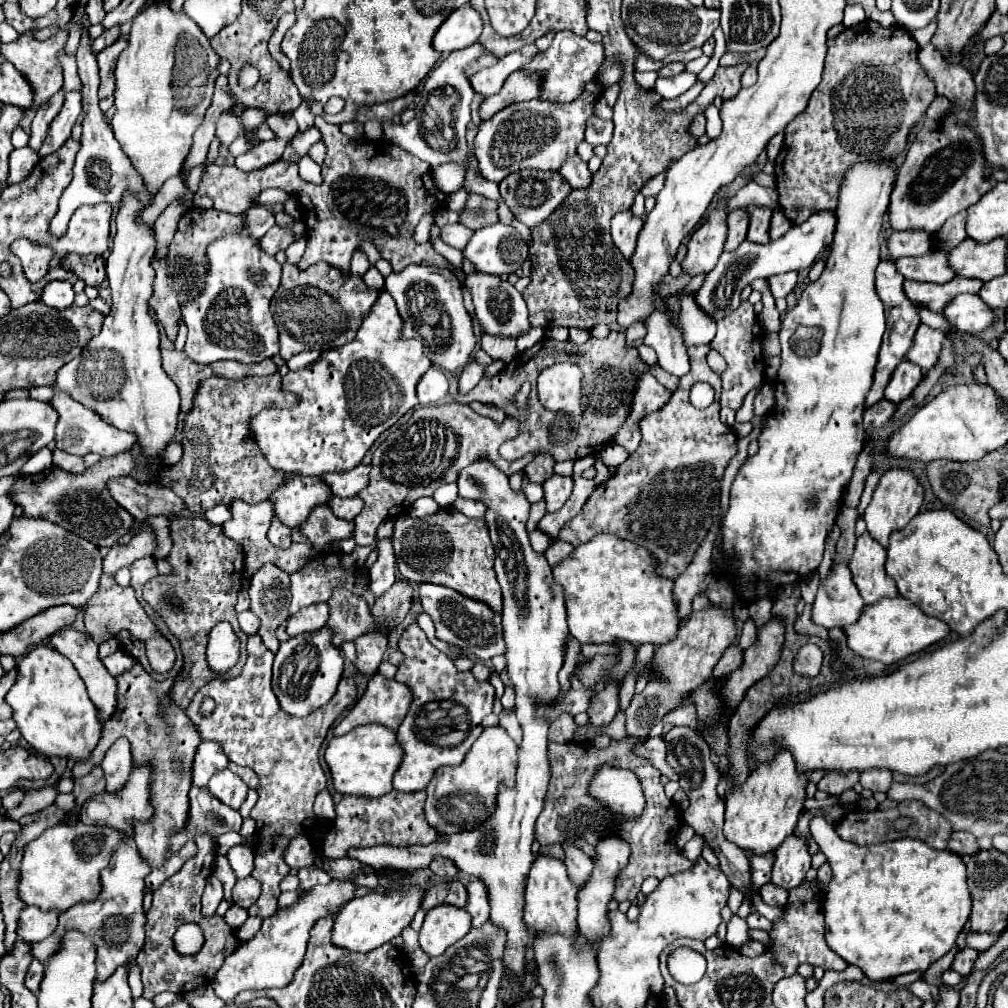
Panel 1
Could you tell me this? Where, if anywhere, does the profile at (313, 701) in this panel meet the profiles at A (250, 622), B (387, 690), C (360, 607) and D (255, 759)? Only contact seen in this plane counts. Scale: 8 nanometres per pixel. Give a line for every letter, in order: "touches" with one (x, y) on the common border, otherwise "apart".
A: apart
B: apart
C: touches (332, 636)
D: touches (278, 699)

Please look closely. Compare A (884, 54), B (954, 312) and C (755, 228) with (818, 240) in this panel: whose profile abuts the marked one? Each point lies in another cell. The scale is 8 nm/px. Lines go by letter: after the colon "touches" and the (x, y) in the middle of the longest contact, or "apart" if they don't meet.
A: touches (812, 213)
B: apart
C: touches (758, 242)

